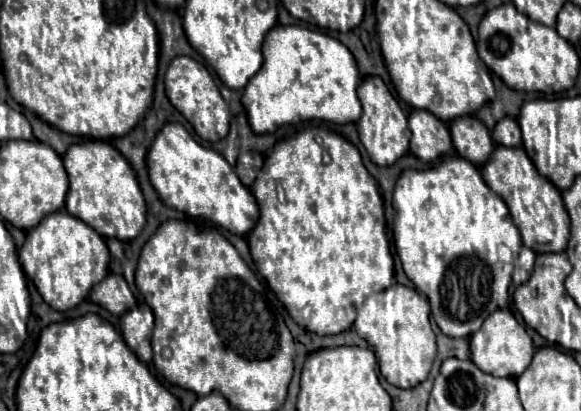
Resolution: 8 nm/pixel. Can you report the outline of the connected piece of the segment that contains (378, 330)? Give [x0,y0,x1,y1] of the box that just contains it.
[350,283,437,389]

